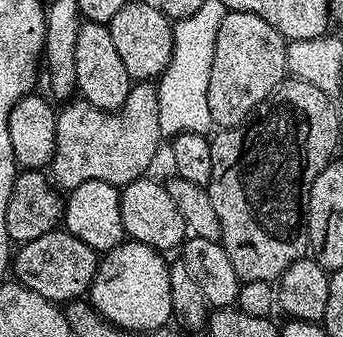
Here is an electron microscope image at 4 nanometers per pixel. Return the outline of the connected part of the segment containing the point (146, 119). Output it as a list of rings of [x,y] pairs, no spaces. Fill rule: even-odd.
[[[138,82],[131,87],[124,106],[113,112],[105,112],[85,102],[70,102],[57,113],[55,154],[48,165],[49,175],[59,189],[69,190],[84,182],[108,182],[115,186],[125,186],[133,180],[143,179],[150,168],[158,143],[164,140],[158,117],[158,89],[153,83]]]

